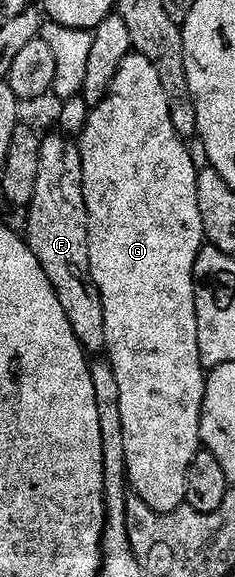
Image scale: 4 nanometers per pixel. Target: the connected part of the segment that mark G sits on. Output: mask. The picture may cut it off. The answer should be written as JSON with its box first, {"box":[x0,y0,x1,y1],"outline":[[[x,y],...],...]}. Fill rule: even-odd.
{"box":[80,52,207,513],"outline":[[[131,52],[124,59],[116,79],[112,79],[112,87],[100,104],[93,106],[90,117],[86,120],[80,134],[82,150],[82,174],[84,175],[84,203],[88,207],[88,259],[90,274],[100,291],[100,299],[104,307],[104,331],[106,332],[105,356],[114,368],[116,384],[120,386],[120,420],[124,422],[124,455],[126,456],[126,476],[128,485],[136,496],[148,507],[158,513],[171,513],[186,505],[186,480],[188,467],[192,467],[192,459],[200,451],[202,436],[202,404],[206,390],[207,370],[200,363],[200,343],[196,327],[196,299],[194,298],[194,264],[198,253],[202,250],[206,232],[200,219],[200,207],[196,199],[196,179],[198,170],[192,165],[189,148],[184,138],[178,134],[172,123],[168,95],[164,91],[164,83],[160,83],[160,75],[156,67],[144,55]]]}

